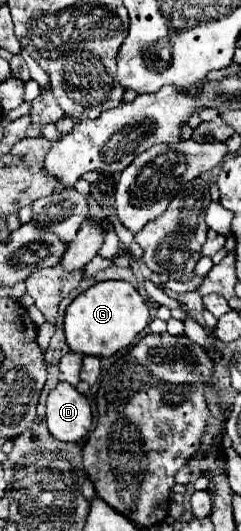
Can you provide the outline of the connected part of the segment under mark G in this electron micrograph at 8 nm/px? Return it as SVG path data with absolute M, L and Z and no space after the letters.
M101 281L73 299L65 313L65 337L71 351L93 357L111 357L129 347L149 323L149 307L127 281Z

